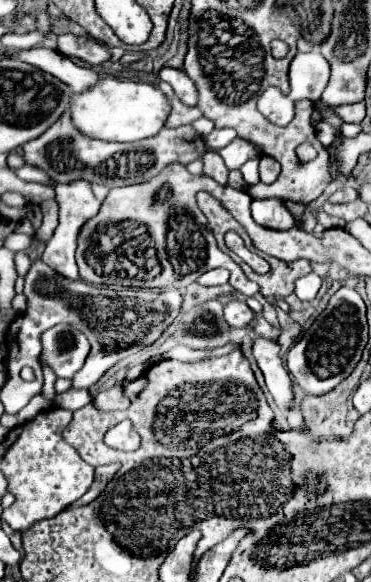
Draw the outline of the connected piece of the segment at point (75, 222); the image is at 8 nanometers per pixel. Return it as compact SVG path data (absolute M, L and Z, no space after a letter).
M77 180L77 182L67 182L67 184L57 184L55 186L55 200L59 202L59 226L53 234L53 238L47 242L47 248L43 252L43 260L55 268L57 272L61 272L63 276L69 278L79 278L77 274L77 262L75 262L75 250L77 250L77 236L83 228L85 222L89 222L91 218L97 216L101 202L93 196L91 184L85 180Z

